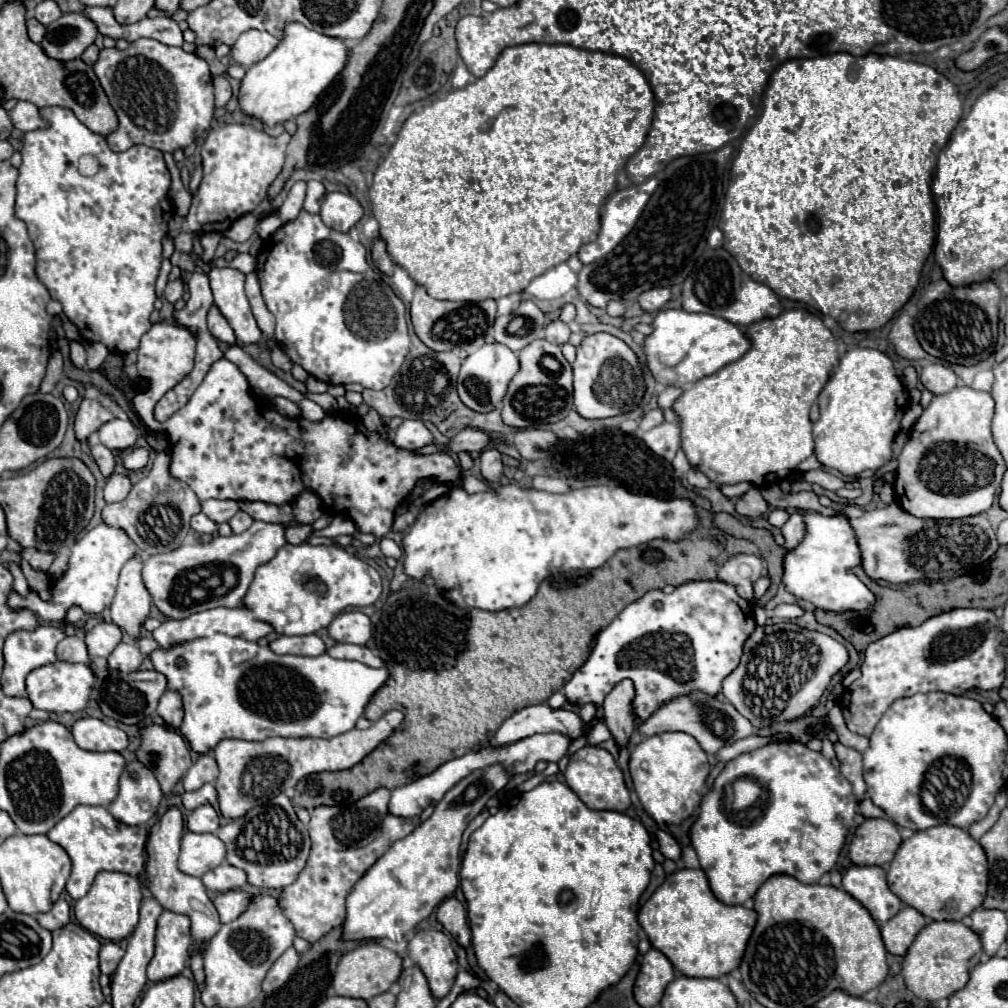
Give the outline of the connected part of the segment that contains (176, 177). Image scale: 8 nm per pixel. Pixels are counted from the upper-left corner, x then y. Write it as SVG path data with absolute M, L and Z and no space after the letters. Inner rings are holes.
M168 152L164 158L166 158L166 164L168 164L172 181L170 186L170 199L172 204L174 204L174 208L176 208L176 214L178 214L178 216L186 216L188 210L190 210L190 204L192 204L192 194L190 194L190 190L184 188L180 170L177 168L172 154ZM176 170L178 170L178 172L176 172Z

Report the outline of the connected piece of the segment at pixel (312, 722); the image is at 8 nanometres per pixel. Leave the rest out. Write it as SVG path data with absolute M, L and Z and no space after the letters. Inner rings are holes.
M210 636L198 638L188 644L176 646L172 650L156 650L150 660L154 668L168 678L168 688L178 690L184 698L184 720L180 726L182 736L188 740L190 748L198 754L206 754L224 738L240 738L240 740L264 740L270 736L298 738L298 736L314 736L314 738L332 738L342 732L354 728L356 720L364 714L366 704L374 696L374 692L386 682L386 668L370 668L362 662L352 660L336 660L328 654L320 654L314 658L306 656L278 656L268 646L258 650L256 642L248 642L232 636ZM178 658L186 664L178 666Z

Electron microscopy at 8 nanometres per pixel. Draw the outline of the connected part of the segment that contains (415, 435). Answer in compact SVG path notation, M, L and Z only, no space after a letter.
M404 420L404 422L396 428L394 444L396 444L398 448L414 450L414 448L422 448L422 446L432 444L432 442L434 442L434 436L432 436L430 430L424 426L424 422Z

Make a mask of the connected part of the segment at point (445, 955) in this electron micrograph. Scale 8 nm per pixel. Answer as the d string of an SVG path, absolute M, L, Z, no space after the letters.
M418 930L408 942L408 956L420 966L434 998L444 998L458 974L450 938L438 930Z

